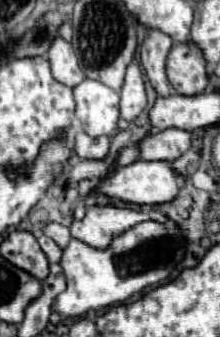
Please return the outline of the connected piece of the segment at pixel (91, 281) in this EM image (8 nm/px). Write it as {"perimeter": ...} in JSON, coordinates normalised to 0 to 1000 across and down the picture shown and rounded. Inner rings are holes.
{"perimeter":[[[664,653],[591,682],[536,694],[473,742],[418,736],[373,712],[327,706],[282,748],[273,789],[300,819],[300,861],[255,884],[236,920],[291,944],[364,944],[400,920],[445,920],[582,890],[609,872],[655,866],[673,849],[709,849],[764,831],[800,789],[845,760],[845,694],[791,659]]]}

